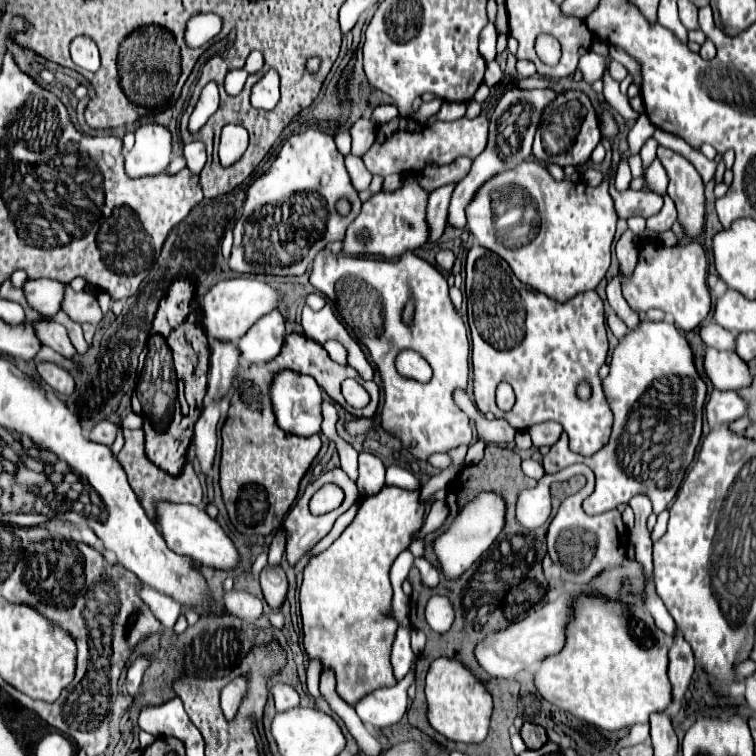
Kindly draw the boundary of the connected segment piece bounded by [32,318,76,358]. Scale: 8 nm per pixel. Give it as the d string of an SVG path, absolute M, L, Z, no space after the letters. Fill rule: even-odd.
M40 318L40 320L32 322L32 328L34 328L34 334L38 336L38 340L42 342L42 346L50 346L52 350L62 354L64 358L72 358L76 354L70 338L66 334L66 328L62 324Z

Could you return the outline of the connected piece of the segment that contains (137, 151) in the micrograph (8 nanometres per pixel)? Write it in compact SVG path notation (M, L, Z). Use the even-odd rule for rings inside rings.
M148 120L136 128L136 144L124 154L124 170L130 178L156 176L168 168L172 160L172 136L170 132Z

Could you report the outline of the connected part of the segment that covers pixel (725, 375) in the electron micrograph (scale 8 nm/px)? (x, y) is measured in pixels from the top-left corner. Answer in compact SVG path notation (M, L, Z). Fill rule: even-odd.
M706 348L704 372L716 390L740 390L750 384L748 366L734 352Z

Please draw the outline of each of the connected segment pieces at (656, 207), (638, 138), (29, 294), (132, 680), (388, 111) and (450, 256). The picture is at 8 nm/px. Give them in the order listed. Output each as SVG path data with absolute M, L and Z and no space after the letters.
M614 180L610 184L610 194L614 194L616 202L616 212L620 218L630 218L636 212L644 212L644 216L654 216L662 208L662 196L654 192L636 192L636 190L626 190L618 192L614 188Z
M642 114L636 120L636 124L630 128L630 132L628 132L628 150L620 154L620 160L628 160L630 156L638 154L640 148L642 148L642 144L654 134L654 130L656 130L654 124L646 118L646 114Z
M26 280L22 286L24 298L30 308L44 316L54 316L60 312L60 302L62 302L62 282L54 280Z
M138 656L138 658L130 664L130 668L128 668L128 672L126 672L126 682L124 682L124 686L126 686L126 690L128 690L130 696L134 696L134 694L138 692L138 686L140 686L140 682L142 682L142 676L144 676L146 668L150 666L150 662L152 662L150 656Z
M388 104L376 106L374 112L372 112L372 120L374 120L376 126L386 124L386 122L390 122L390 120L396 118L396 116L398 116L398 108L396 108L396 106L388 106Z
M438 250L436 252L436 262L444 270L452 270L454 266L454 252L452 250Z

